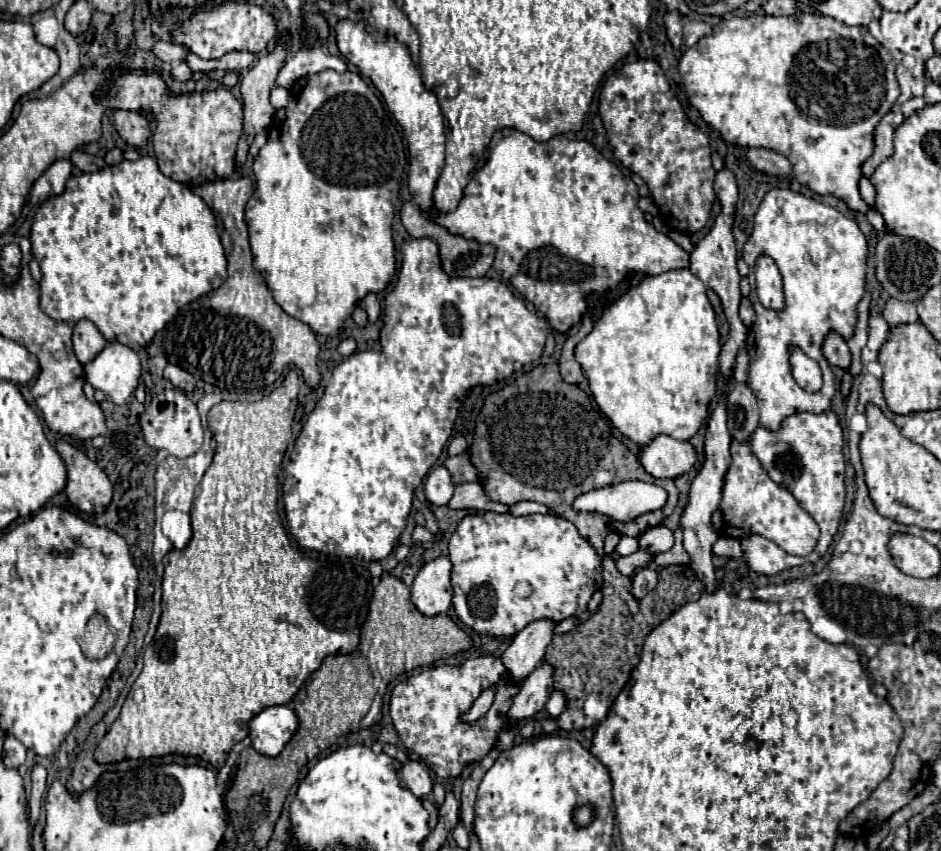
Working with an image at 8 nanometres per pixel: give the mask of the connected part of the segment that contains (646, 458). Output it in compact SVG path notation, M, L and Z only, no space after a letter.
M660 434L640 448L638 462L654 478L676 478L694 466L696 452L690 442Z

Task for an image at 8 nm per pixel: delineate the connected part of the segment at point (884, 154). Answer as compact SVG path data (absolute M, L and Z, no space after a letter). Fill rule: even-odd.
M894 108L878 122L878 126L874 130L874 152L862 166L864 176L870 178L872 172L876 170L876 166L882 164L888 156L892 156L892 136L894 136L896 126L902 124L902 120L904 120L902 112L898 108Z

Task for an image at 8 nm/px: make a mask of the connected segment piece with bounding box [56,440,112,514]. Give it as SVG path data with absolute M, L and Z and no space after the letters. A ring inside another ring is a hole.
M64 440L56 442L56 450L68 470L68 482L64 490L69 502L86 514L104 512L112 500L112 484L106 472Z

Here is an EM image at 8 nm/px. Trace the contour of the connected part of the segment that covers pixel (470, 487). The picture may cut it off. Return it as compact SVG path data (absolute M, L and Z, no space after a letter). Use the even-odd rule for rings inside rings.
M476 482L476 484L460 484L456 486L456 494L454 498L450 500L448 504L450 508L454 510L460 510L460 508L470 508L470 510L478 510L478 512L498 512L498 514L506 514L510 512L510 508L506 504L500 504L500 502L492 502L482 486Z

